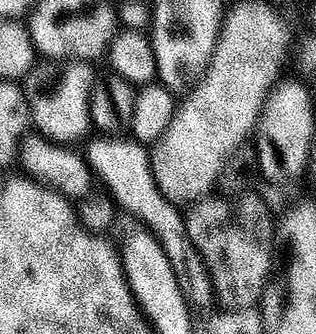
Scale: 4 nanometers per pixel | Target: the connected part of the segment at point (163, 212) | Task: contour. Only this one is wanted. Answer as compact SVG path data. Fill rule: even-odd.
M105 135L97 140L101 141L88 142L90 145L87 160L90 170L99 178L100 184L102 181L109 187L108 196L113 198L121 209L123 207L131 216L145 221L144 228L152 233L165 249L178 276L181 279L187 278L191 249L187 236L187 221L182 210L161 193L153 174L150 150L133 139L114 139Z

